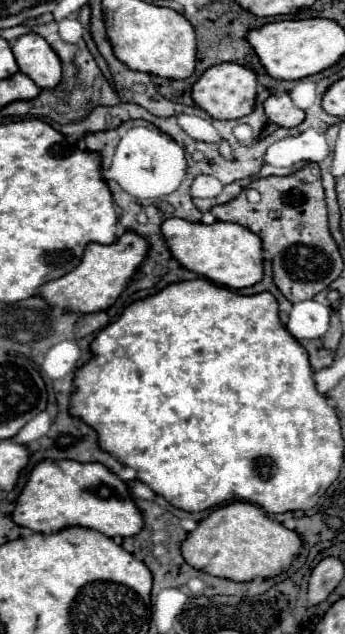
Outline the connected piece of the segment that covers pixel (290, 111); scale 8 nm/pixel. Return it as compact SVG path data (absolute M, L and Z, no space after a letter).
M287 93L269 95L263 101L263 109L265 109L269 121L277 123L279 127L297 127L305 119L305 113L293 105L293 101Z

